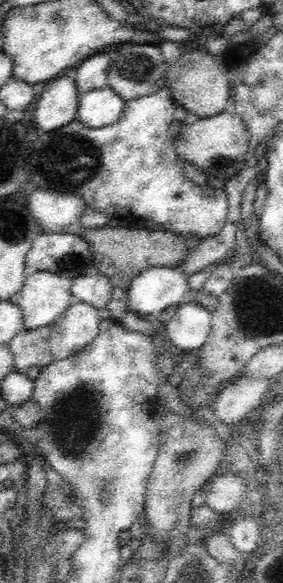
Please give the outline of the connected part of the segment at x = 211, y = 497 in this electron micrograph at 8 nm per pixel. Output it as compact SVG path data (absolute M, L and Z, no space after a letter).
M214 475L202 486L201 494L205 499L204 505L213 509L217 514L227 514L231 505L239 501L239 495L244 495L244 484L239 475Z

